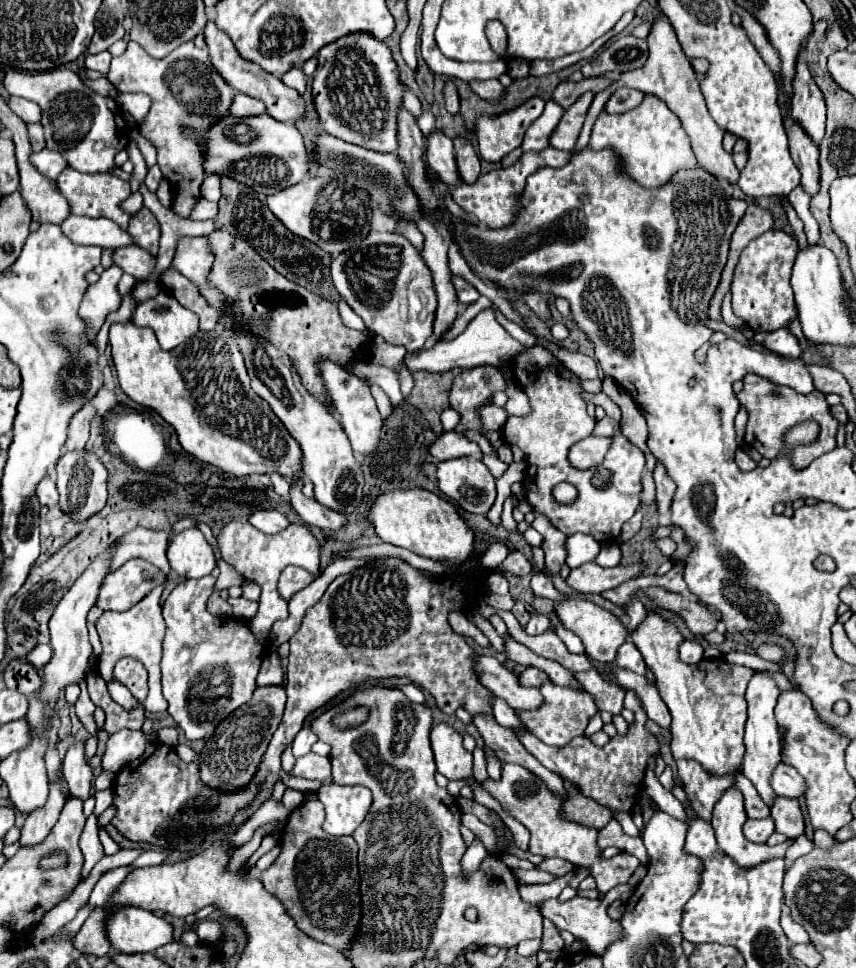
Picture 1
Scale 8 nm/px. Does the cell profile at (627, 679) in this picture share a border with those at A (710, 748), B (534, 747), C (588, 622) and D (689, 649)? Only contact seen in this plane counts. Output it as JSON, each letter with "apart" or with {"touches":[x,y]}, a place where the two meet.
{"A":{"touches":[664,704]},"B":{"touches":[640,701]},"C":{"touches":[604,663]},"D":"apart"}

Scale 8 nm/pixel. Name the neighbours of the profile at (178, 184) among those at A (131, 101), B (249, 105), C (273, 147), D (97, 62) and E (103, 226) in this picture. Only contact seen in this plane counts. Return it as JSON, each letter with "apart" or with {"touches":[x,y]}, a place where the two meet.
{"A":{"touches":[145,95]},"B":{"touches":[231,103]},"C":{"touches":[196,141]},"D":{"touches":[109,67]},"E":"apart"}

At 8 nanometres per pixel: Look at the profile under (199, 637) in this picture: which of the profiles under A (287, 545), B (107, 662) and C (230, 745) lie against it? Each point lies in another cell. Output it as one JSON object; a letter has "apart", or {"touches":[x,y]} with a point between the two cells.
{"A":{"touches":[254,636]},"B":{"touches":[160,658]},"C":{"touches":[242,704]}}

